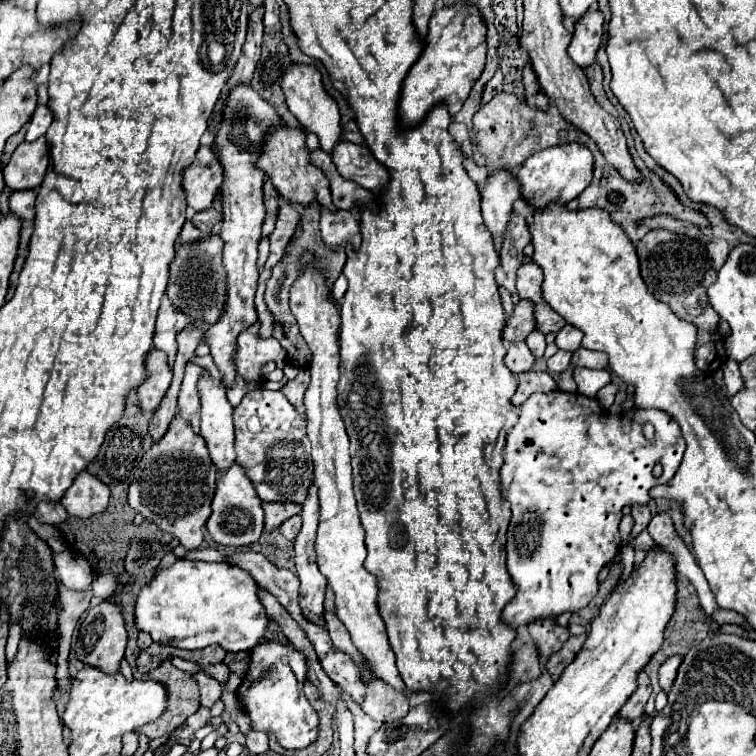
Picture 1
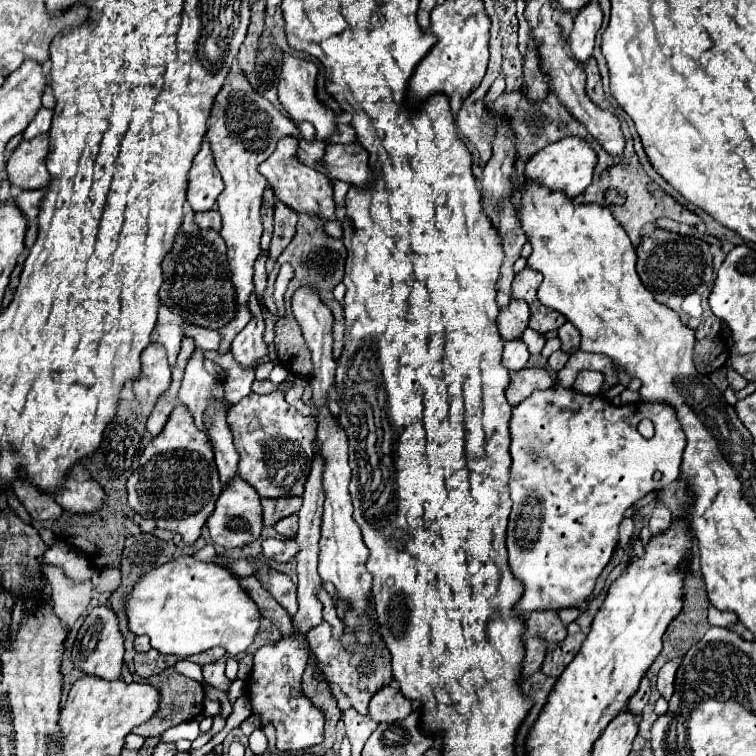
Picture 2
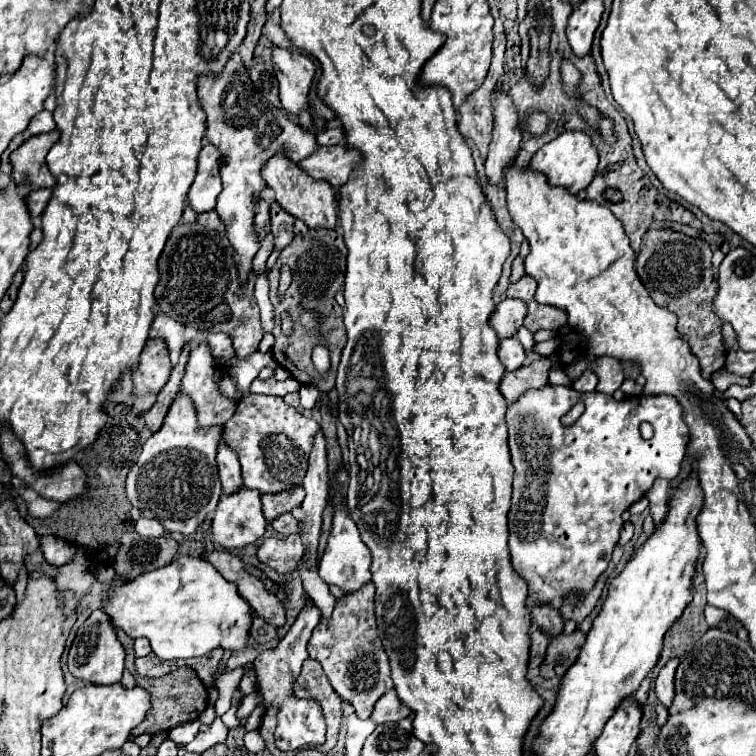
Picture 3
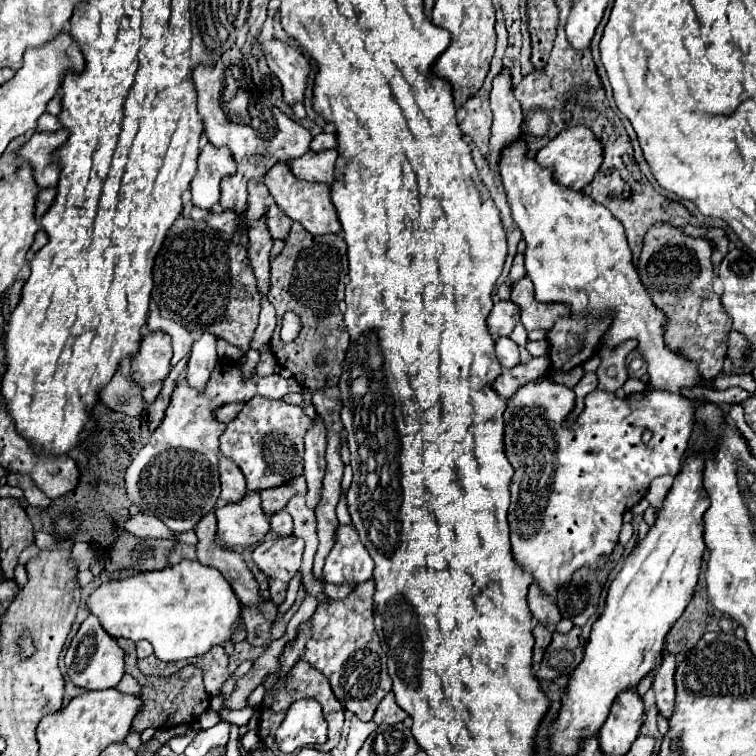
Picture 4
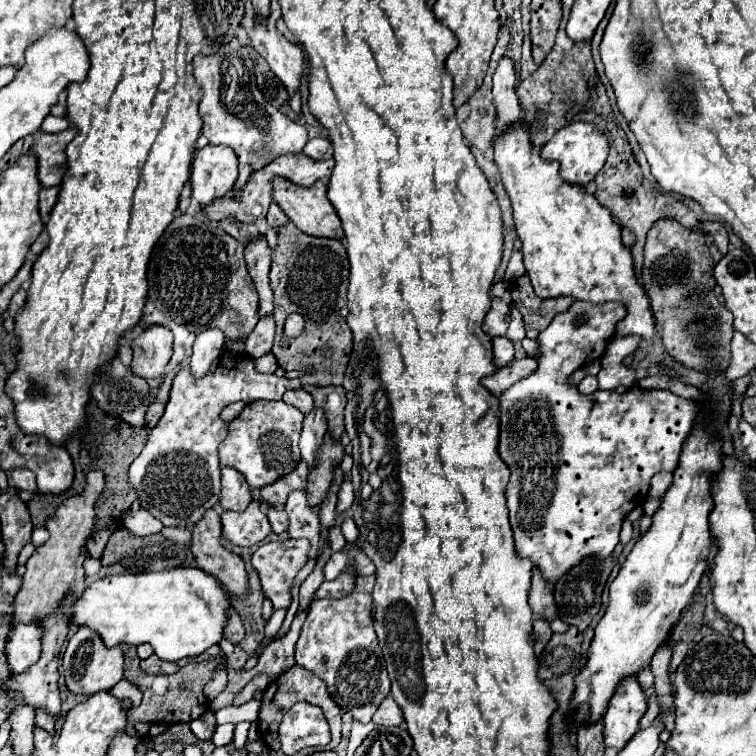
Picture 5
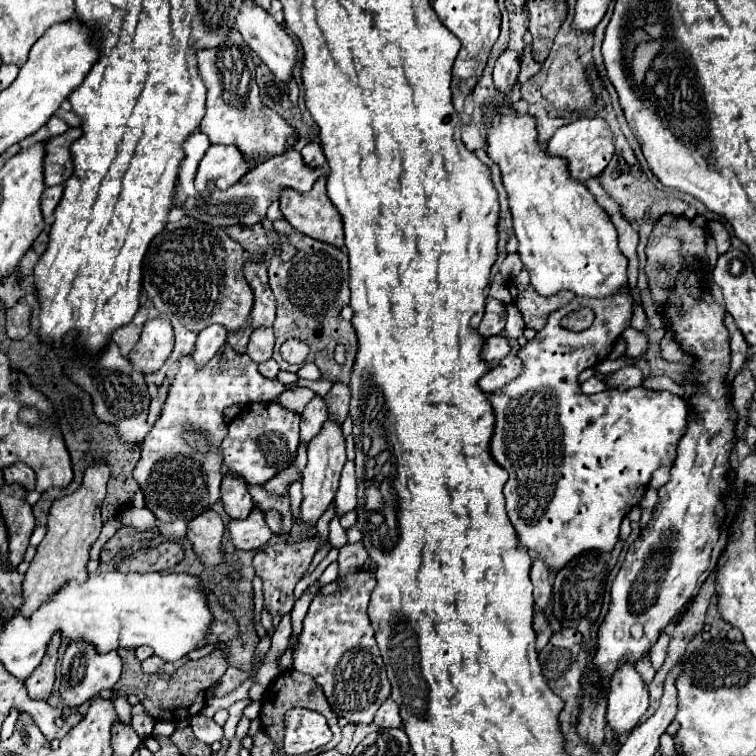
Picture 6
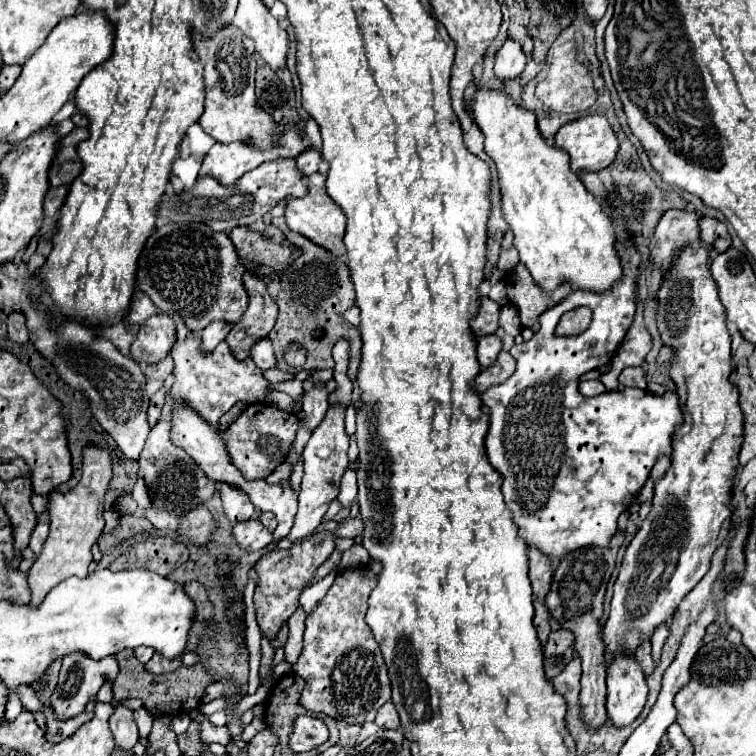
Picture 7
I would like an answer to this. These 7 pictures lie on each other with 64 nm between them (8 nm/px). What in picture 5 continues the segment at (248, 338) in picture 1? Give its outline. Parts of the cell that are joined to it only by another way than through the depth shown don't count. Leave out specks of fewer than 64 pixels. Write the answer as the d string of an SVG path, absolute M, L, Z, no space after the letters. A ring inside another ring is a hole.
M188 214L174 218L152 250L148 296L164 316L194 334L216 326L224 330L228 340L248 338L258 324L258 294L248 278L244 244L226 234L218 222L202 222Z

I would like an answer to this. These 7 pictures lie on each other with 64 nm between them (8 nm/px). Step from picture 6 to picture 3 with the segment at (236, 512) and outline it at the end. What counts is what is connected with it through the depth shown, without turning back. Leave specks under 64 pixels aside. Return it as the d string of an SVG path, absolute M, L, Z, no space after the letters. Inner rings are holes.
M220 442L218 446L218 470L220 470L220 482L222 482L222 494L236 494L242 488L242 474L240 474L240 462L236 454L230 454L228 446Z

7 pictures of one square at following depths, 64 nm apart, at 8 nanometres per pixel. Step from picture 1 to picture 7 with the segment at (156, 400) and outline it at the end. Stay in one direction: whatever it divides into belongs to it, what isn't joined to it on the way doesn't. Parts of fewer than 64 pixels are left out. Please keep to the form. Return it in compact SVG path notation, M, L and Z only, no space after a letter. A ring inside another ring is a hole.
M168 314L150 316L138 332L132 344L132 358L146 364L156 364L162 360L172 344L176 342L176 324Z

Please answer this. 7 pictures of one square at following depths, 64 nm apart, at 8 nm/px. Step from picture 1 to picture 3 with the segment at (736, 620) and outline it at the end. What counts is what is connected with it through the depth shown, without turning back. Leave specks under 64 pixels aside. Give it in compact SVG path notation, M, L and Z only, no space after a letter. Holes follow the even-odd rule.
M706 606L706 622L708 622L710 628L712 626L718 626L724 620L726 620L726 612L724 610L718 610L714 606Z

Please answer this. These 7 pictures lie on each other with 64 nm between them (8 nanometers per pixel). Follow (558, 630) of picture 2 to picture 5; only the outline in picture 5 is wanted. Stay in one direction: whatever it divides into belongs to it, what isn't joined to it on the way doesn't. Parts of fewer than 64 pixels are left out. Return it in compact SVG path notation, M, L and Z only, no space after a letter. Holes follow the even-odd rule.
M540 568L532 570L532 590L530 590L530 606L536 618L544 620L554 620L556 614L556 604L554 604L554 594L550 582L544 580Z

